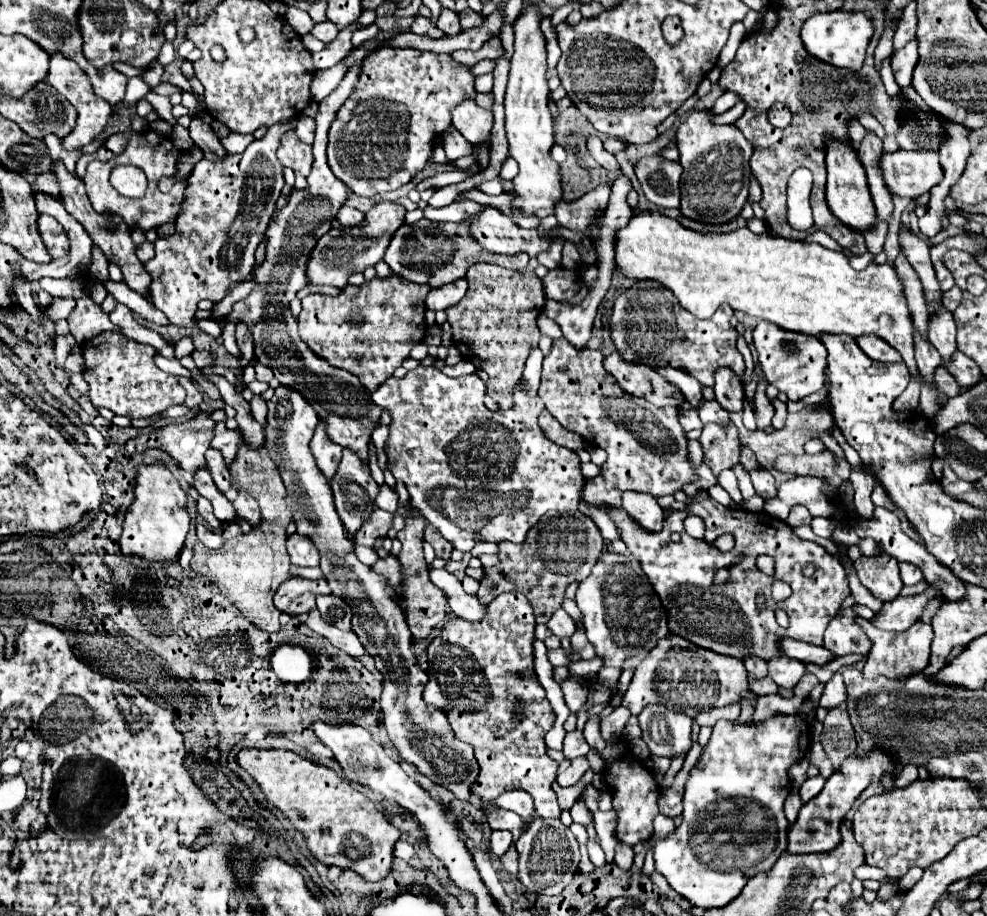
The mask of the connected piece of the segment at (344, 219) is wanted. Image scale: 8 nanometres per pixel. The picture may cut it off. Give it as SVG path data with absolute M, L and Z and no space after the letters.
M342 206L342 210L338 210L338 218L336 220L342 226L356 226L358 222L362 222L362 218L364 218L364 214L360 210L356 210L352 206Z

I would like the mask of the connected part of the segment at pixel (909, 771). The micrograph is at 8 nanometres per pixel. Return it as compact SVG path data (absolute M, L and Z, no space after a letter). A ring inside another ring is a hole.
M904 766L897 773L896 778L896 788L906 788L906 786L910 786L912 782L916 782L918 780L918 770L916 770L916 766Z

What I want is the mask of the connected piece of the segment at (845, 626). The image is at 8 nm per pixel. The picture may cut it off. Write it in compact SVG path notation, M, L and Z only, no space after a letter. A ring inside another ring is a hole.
M852 608L840 610L834 620L828 624L824 634L824 648L834 656L846 656L846 654L862 654L866 656L870 652L870 638L864 634L862 628L854 624L854 612Z

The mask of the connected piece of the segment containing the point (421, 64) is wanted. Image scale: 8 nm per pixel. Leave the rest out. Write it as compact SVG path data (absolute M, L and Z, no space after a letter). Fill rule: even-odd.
M380 48L364 60L360 82L330 126L328 164L332 172L354 194L368 198L404 186L424 168L434 140L450 126L450 110L474 94L470 68L454 62L448 54ZM354 164L358 164L358 178L344 178Z

